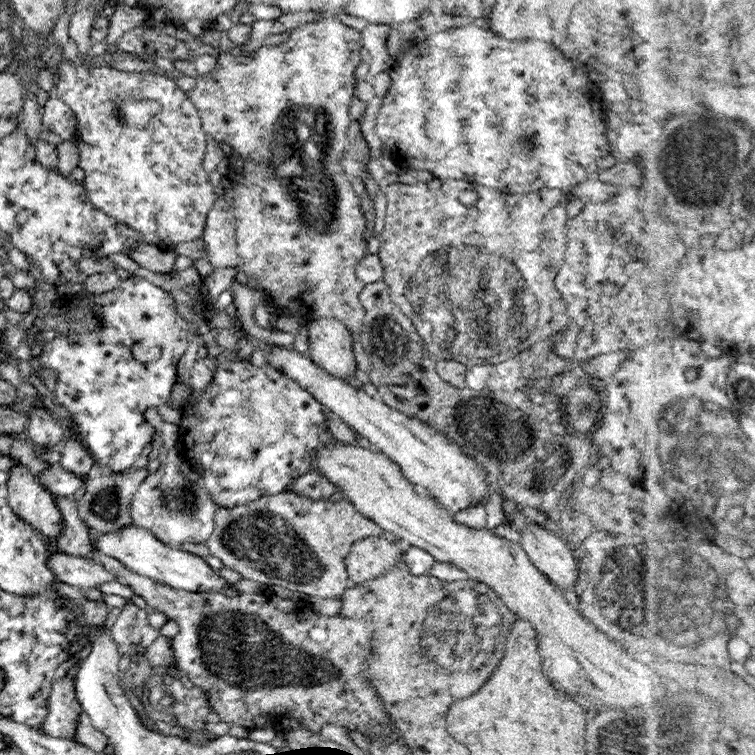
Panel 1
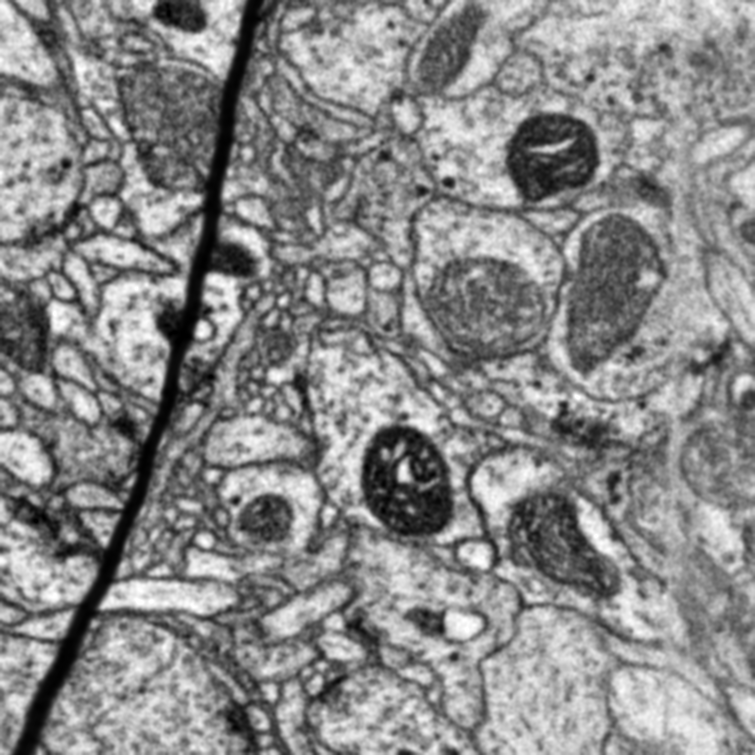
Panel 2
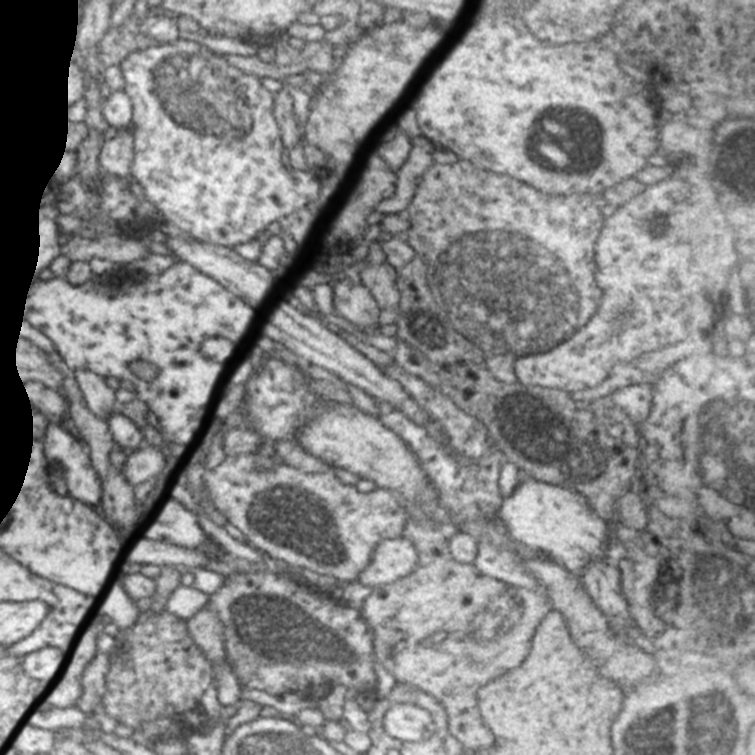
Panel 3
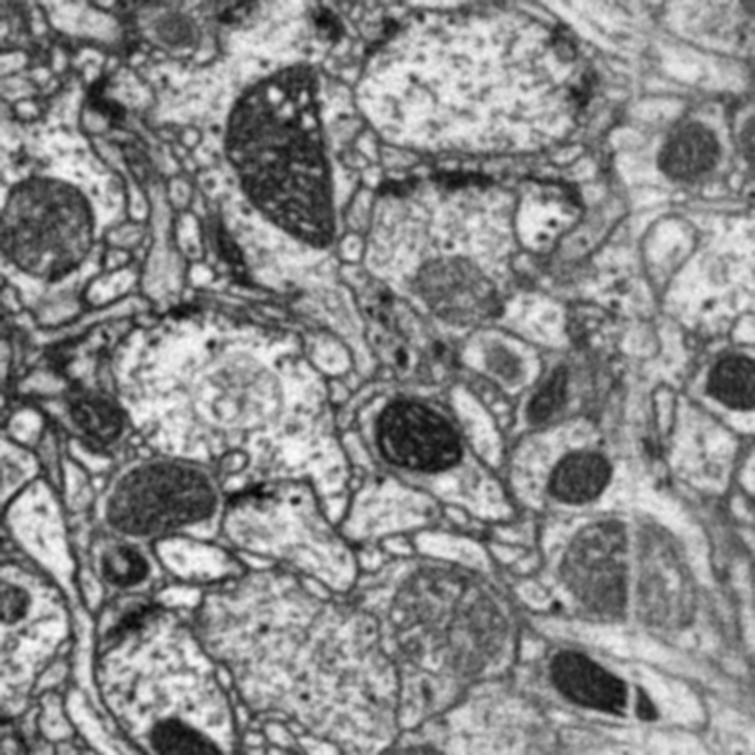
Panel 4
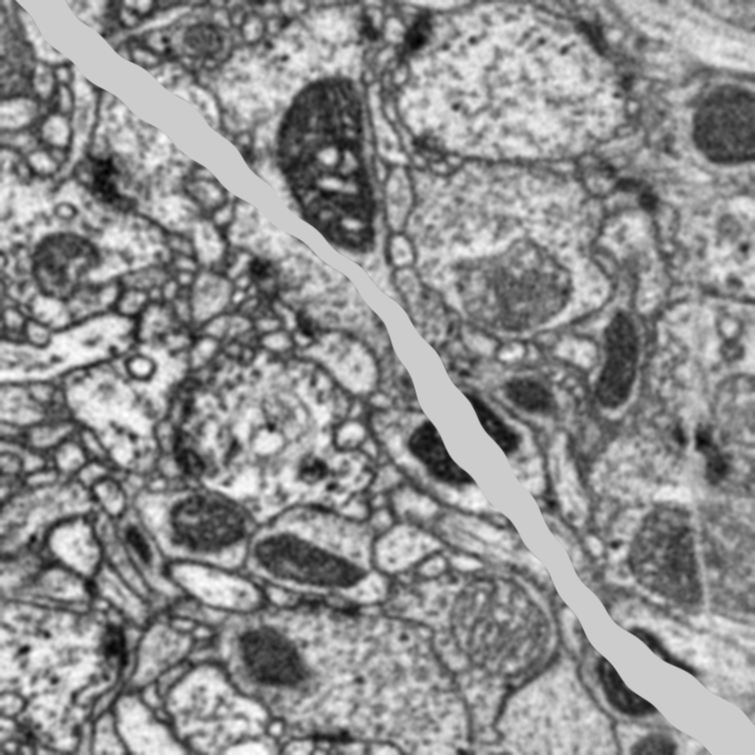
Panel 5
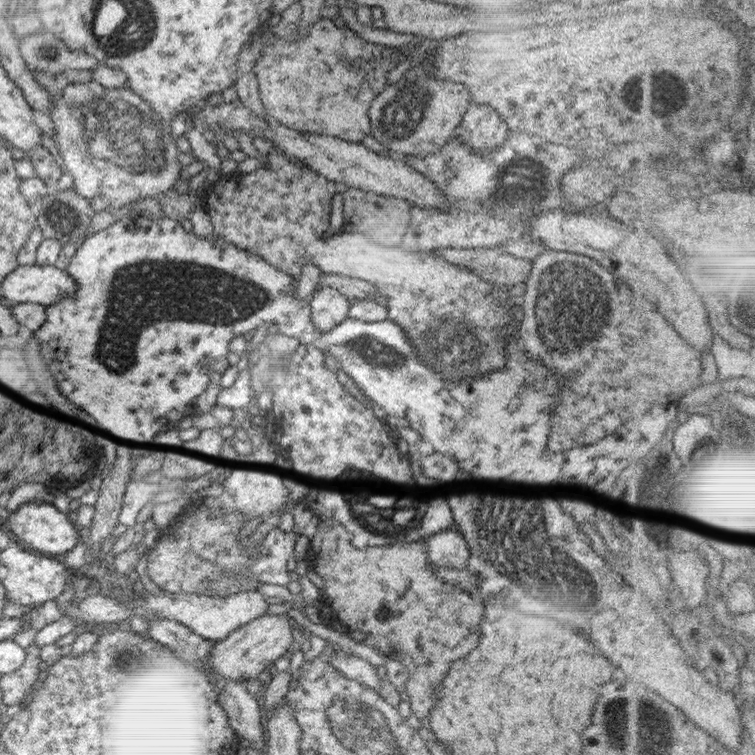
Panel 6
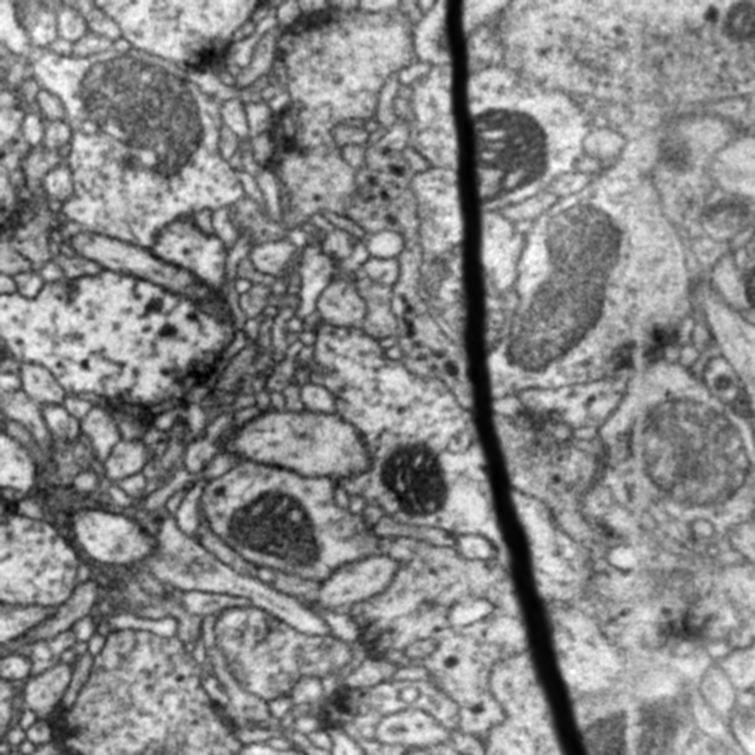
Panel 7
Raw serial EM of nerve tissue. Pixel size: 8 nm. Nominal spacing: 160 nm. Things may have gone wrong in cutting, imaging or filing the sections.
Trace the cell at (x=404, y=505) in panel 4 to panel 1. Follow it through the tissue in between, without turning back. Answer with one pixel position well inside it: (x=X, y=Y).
(x=369, y=558)

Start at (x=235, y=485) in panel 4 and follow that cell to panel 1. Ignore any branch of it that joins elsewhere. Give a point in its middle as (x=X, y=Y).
(x=250, y=434)

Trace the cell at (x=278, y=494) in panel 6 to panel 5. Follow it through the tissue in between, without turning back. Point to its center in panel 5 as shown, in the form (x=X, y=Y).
(x=310, y=551)

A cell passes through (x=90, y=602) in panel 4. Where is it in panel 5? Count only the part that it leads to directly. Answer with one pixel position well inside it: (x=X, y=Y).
(x=110, y=586)

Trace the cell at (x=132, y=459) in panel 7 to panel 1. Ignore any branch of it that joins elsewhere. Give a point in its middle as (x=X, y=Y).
(x=59, y=483)

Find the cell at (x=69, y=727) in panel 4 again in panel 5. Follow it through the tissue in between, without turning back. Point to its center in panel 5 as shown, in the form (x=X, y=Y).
(x=108, y=749)

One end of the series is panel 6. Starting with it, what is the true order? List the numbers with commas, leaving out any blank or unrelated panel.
6, 2, 7, 3, 1, 5, 4

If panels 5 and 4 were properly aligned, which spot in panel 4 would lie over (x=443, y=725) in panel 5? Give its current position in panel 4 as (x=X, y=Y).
(x=377, y=713)

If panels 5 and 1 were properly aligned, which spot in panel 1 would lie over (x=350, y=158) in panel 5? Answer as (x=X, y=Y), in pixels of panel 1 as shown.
(x=326, y=171)

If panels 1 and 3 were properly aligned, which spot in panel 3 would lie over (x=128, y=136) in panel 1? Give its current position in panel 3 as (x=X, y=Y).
(x=195, y=125)

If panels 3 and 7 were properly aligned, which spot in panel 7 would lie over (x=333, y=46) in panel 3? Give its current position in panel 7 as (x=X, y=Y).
(x=270, y=47)

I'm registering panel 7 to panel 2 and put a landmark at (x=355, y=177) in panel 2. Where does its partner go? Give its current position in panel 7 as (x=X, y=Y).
(x=353, y=173)

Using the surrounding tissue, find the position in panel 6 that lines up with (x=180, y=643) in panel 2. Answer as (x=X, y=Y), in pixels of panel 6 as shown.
(x=164, y=656)

